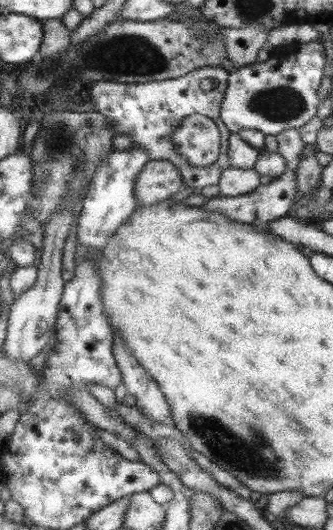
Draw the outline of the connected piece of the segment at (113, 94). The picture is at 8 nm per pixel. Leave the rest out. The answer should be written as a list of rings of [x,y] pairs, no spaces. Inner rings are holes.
[[[207,66],[197,68],[180,78],[152,81],[146,84],[126,85],[112,80],[100,81],[94,83],[90,95],[95,111],[108,118],[108,122],[112,124],[116,135],[126,133],[128,136],[132,136],[133,144],[140,145],[142,150],[146,150],[151,160],[172,162],[183,174],[185,186],[201,189],[204,186],[212,186],[212,184],[218,185],[224,172],[233,168],[229,156],[231,131],[221,118],[224,98],[229,88],[230,75],[231,72],[221,66]],[[204,78],[206,80],[208,78],[218,80],[216,88],[206,92],[202,90]],[[196,114],[211,117],[221,130],[221,157],[211,167],[198,168],[192,166],[186,158],[176,152],[176,143],[172,139],[172,135],[180,127],[180,123],[187,117]]]

